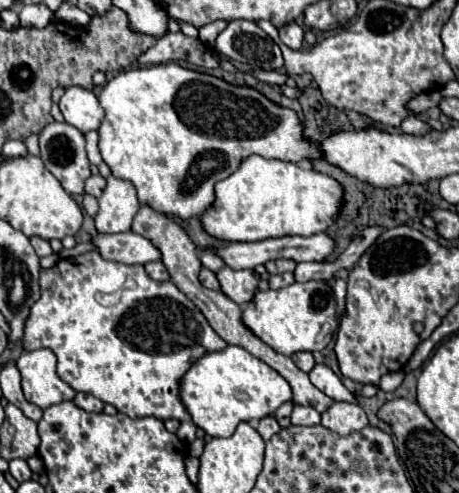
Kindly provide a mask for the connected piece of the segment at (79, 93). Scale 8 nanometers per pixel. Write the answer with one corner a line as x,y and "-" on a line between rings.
67,87
59,99
59,109
65,121
81,133
95,131
103,119
103,107
99,105
95,93
83,87

